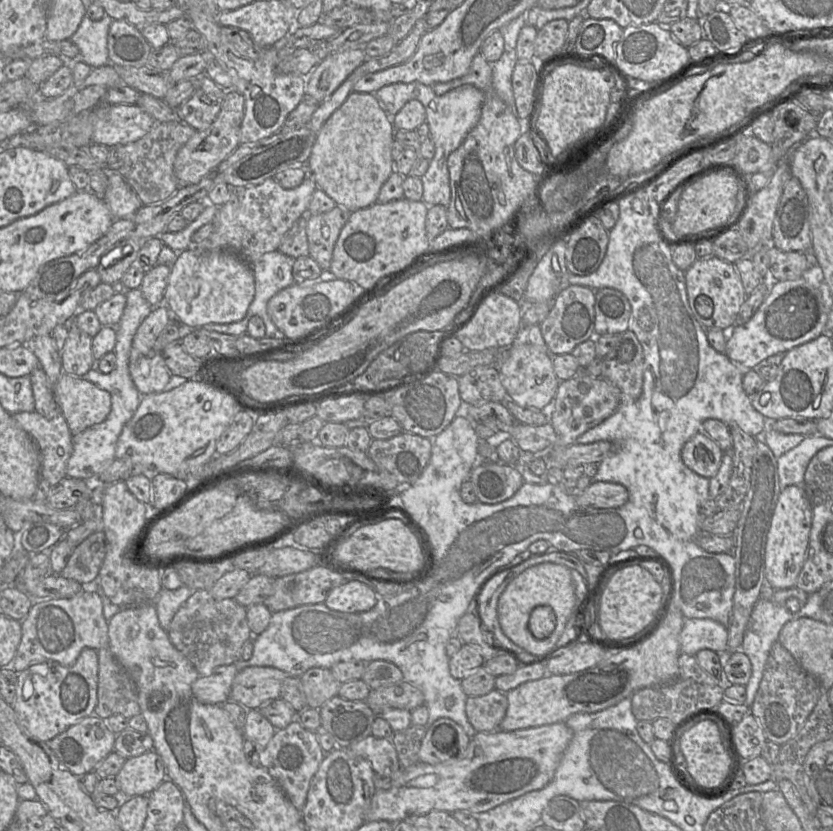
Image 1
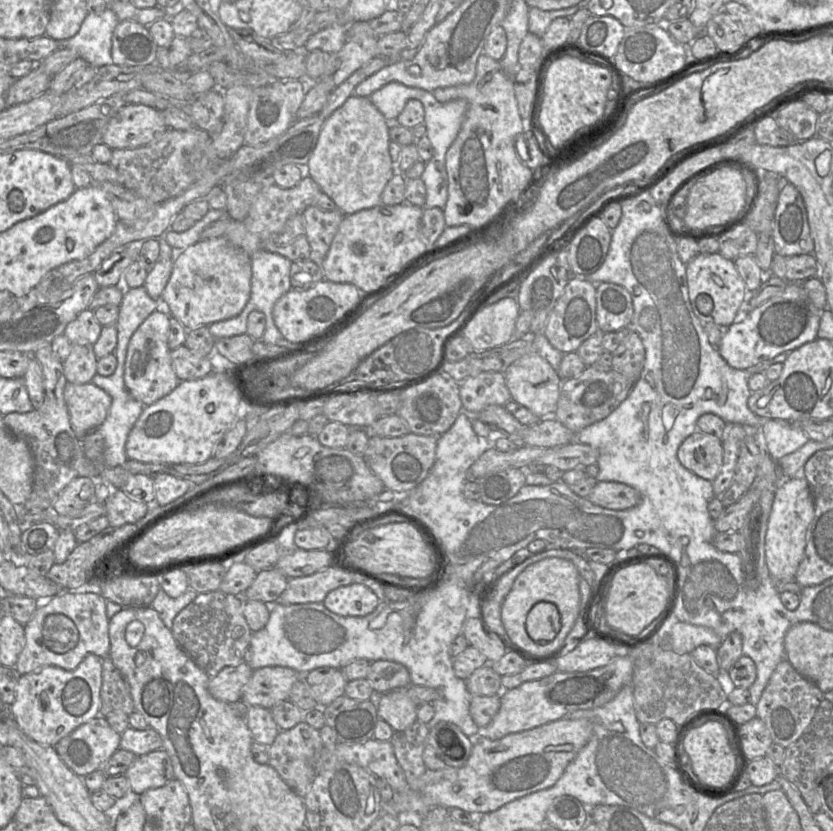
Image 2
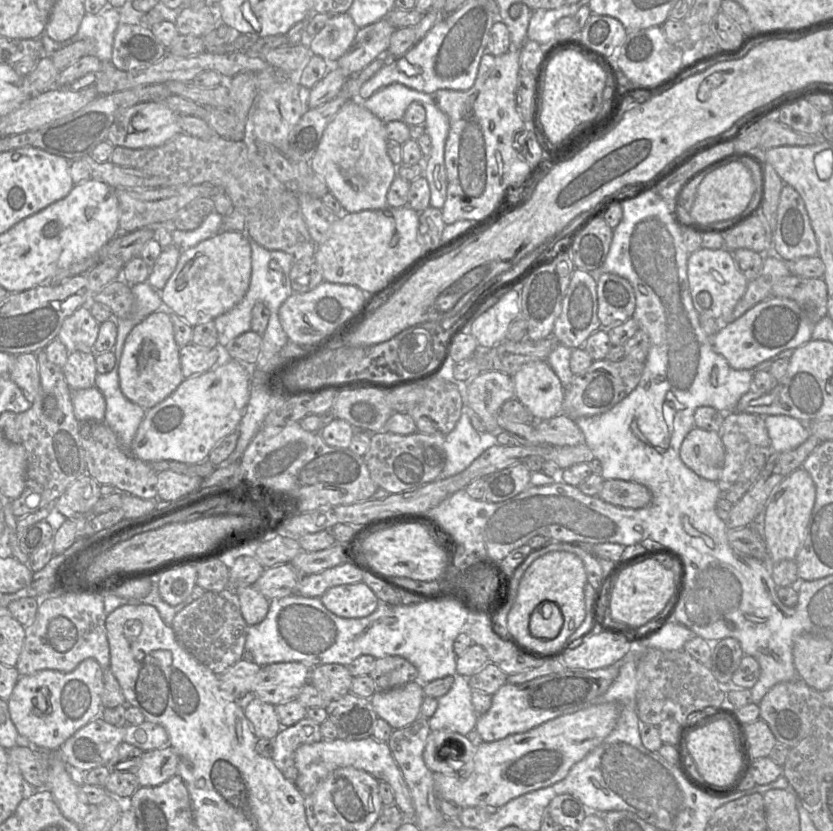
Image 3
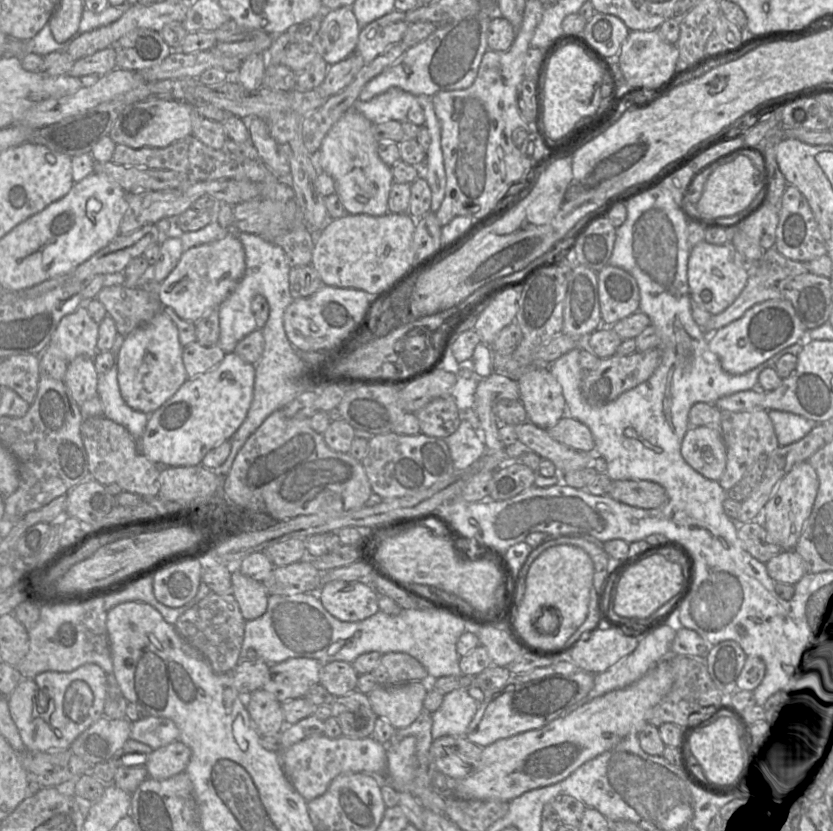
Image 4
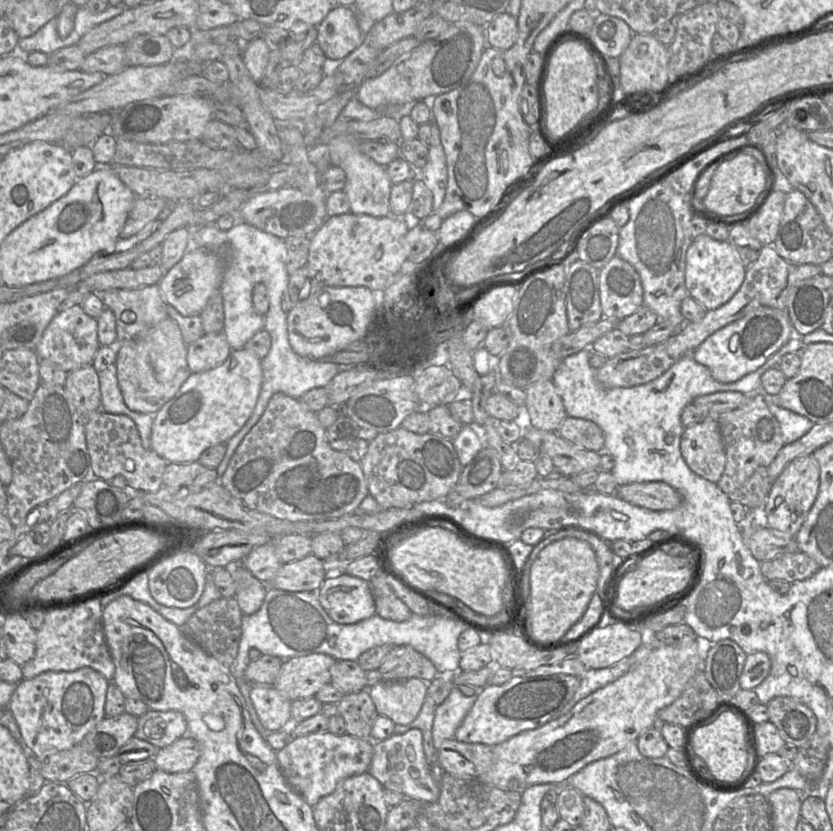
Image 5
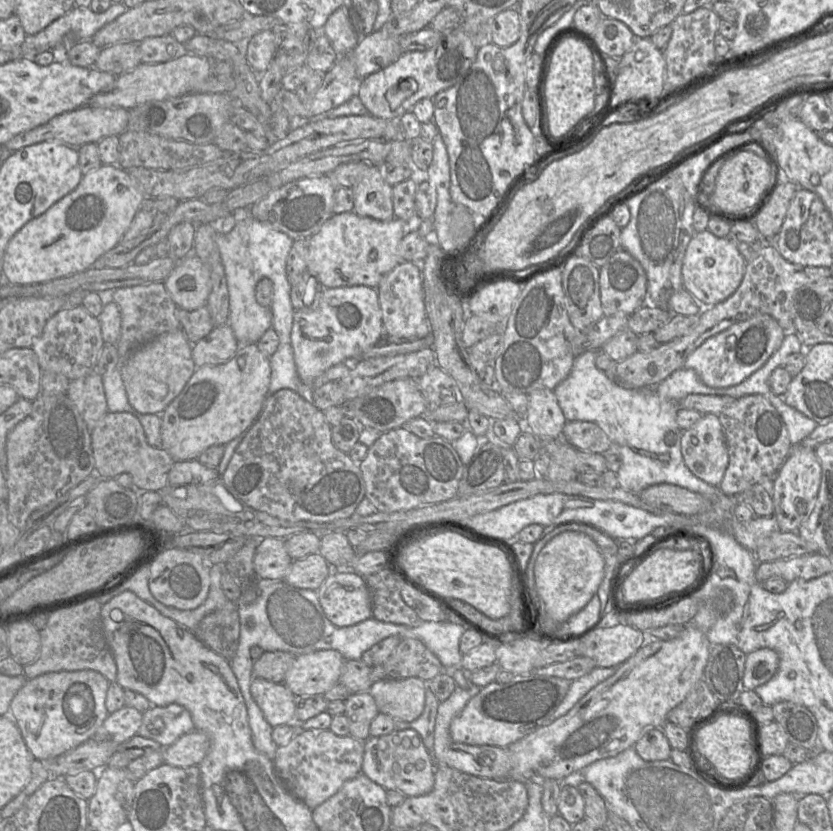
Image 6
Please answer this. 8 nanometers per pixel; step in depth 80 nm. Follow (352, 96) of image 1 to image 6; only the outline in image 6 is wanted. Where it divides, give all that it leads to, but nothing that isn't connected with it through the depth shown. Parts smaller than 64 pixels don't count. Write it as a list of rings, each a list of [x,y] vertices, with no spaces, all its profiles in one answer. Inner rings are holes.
[[[371,165],[361,180],[351,187],[353,212],[380,221],[393,219],[392,187],[384,180],[381,167]]]

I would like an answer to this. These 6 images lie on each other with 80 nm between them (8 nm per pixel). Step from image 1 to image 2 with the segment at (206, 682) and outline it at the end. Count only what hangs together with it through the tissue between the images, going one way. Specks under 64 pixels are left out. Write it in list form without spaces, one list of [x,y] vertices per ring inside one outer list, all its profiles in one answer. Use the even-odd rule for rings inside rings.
[[[242,661],[239,665],[226,666],[208,682],[210,694],[225,703],[241,700],[243,687],[250,680],[253,669]]]

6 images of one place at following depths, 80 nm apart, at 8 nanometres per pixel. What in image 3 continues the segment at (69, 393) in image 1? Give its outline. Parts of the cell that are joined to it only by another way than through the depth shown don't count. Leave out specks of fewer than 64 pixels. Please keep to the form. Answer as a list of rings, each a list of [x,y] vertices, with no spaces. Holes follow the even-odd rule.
[[[96,387],[72,390],[71,398],[76,419],[82,422],[104,422],[106,401]]]

